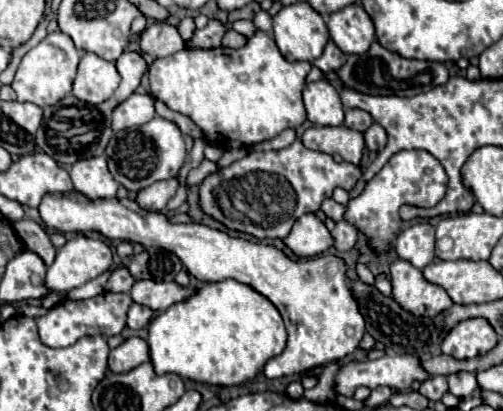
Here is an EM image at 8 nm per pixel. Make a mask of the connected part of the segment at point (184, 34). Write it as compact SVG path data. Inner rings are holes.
M185 18L185 20L181 20L181 22L179 22L179 26L177 26L177 30L179 30L181 38L183 38L185 42L189 42L189 40L191 40L191 36L193 36L193 32L195 32L193 18Z

